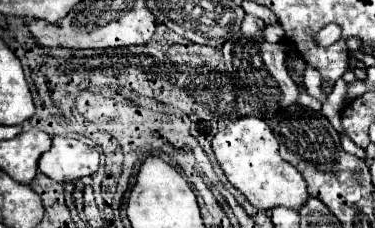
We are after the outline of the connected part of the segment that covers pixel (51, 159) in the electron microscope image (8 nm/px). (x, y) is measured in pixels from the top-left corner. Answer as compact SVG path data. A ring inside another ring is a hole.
M53 136L53 146L39 160L39 170L55 182L71 182L97 172L99 152L79 140Z

